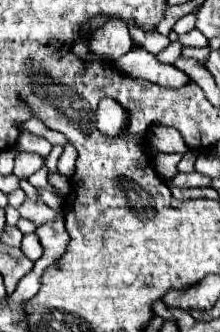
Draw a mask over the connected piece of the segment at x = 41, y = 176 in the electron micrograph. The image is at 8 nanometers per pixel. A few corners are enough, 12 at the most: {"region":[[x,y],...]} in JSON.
{"region":[[43,167],[34,173],[28,181],[36,188],[45,188],[59,195],[57,190],[47,180],[48,169]]}

